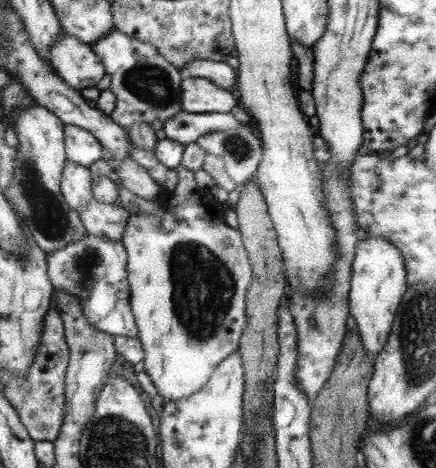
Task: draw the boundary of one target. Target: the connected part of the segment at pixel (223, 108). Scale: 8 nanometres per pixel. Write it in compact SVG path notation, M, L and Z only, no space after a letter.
M188 72L181 76L182 110L194 114L230 113L238 105L236 93L216 86L207 78L192 77Z

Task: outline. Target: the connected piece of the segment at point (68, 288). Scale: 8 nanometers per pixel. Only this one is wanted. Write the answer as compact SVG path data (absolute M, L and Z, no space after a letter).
M85 234L83 238L77 240L76 242L70 242L66 246L62 246L58 250L53 250L53 252L47 253L46 266L48 266L48 278L50 278L50 284L56 290L64 290L66 294L72 294L76 298L80 298L80 306L83 308L84 317L88 319L88 324L100 332L110 334L112 337L124 336L125 338L138 339L138 328L136 325L134 314L131 310L131 301L130 301L130 290L128 286L128 272L127 268L127 252L124 248L122 240L109 240L105 236L92 236L91 234Z

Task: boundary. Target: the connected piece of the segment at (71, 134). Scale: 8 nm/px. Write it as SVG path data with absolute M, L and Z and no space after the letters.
M66 124L64 134L68 161L89 168L103 158L103 146L90 131Z

